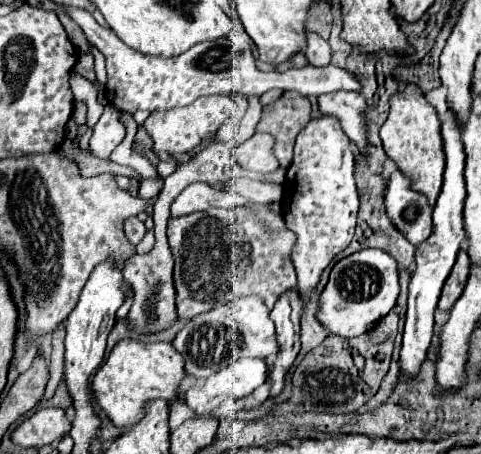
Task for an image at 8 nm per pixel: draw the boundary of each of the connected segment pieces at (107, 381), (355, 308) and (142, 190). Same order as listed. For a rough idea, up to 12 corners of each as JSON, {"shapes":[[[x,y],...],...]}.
{"shapes":[[[115,343],[91,393],[117,427],[147,399],[171,403],[183,357],[171,343]],[[361,249],[333,265],[317,319],[357,337],[391,311],[395,259]],[[163,177],[145,179],[139,187],[141,199],[151,199],[163,189]]]}

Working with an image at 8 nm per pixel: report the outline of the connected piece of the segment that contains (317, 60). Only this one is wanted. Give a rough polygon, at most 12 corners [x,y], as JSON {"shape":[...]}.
{"shape":[[315,31],[307,33],[305,55],[311,65],[327,65],[329,43]]}

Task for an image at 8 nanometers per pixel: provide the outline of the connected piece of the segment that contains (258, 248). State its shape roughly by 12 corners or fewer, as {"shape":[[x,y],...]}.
{"shape":[[243,207],[169,219],[181,319],[297,285],[295,233]]}

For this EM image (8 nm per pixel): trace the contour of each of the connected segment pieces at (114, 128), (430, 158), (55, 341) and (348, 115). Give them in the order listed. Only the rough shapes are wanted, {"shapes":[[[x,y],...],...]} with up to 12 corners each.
{"shapes":[[[113,105],[93,127],[91,151],[99,159],[123,141],[125,125]],[[415,83],[391,95],[387,157],[435,205],[439,117]],[[65,324],[52,334],[50,379],[40,402],[55,393],[64,374]],[[355,91],[319,95],[323,114],[345,119],[345,133],[365,153],[365,101]]]}

